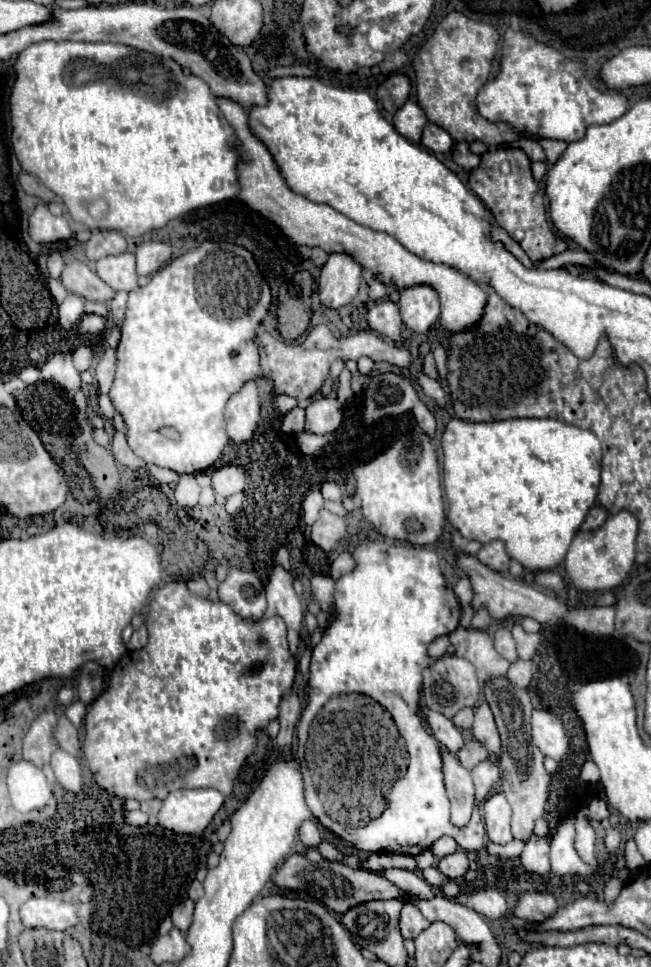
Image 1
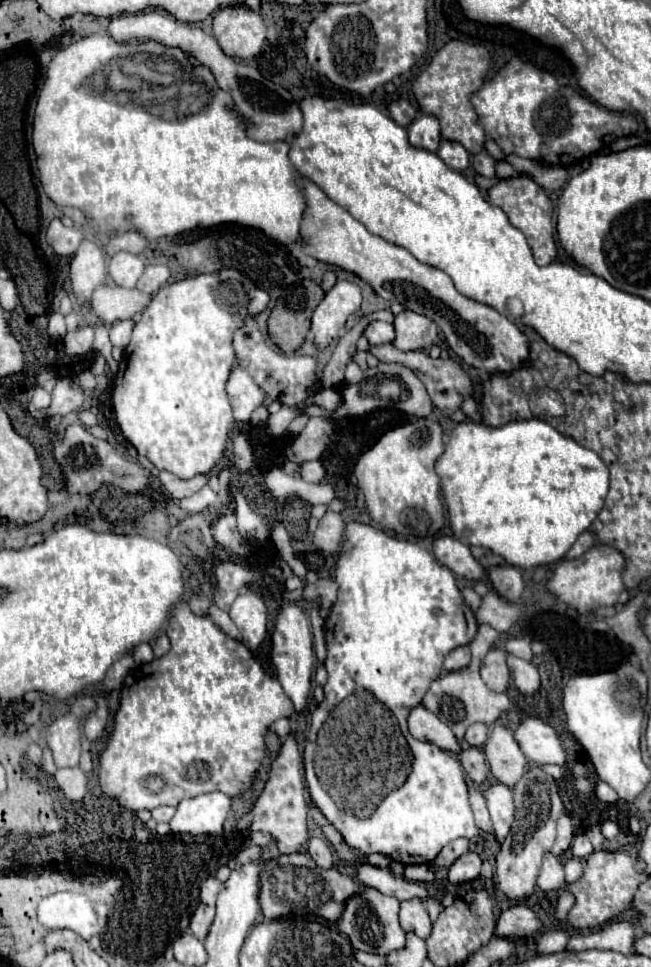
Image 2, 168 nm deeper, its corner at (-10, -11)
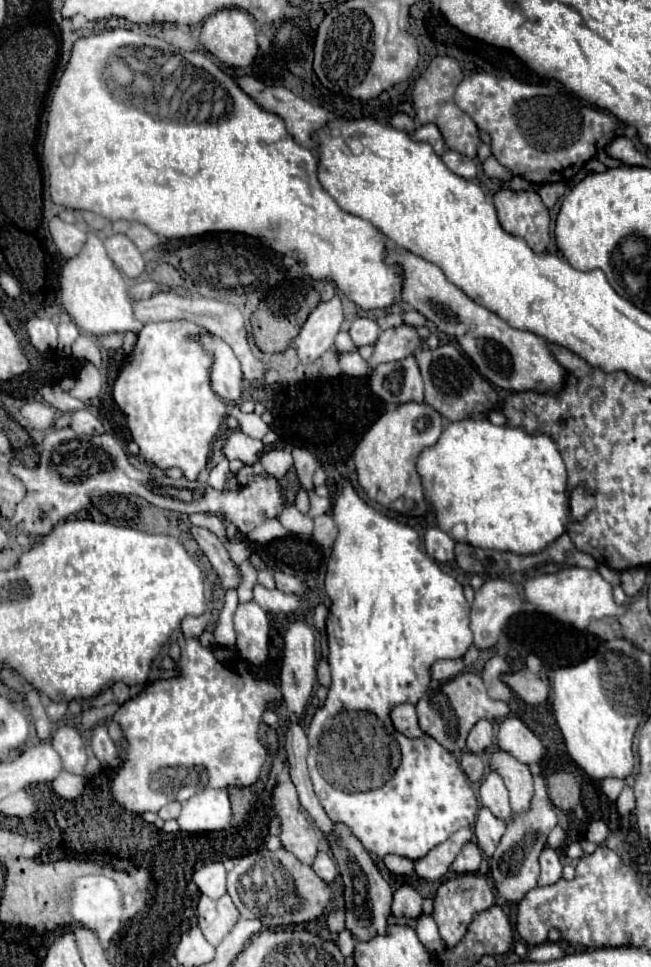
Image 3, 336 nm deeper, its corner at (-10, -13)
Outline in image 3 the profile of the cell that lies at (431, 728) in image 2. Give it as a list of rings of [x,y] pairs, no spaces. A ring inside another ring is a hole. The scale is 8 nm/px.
[[[402,703],[402,705],[396,705],[392,711],[390,711],[390,719],[394,723],[394,727],[404,733],[406,737],[422,737],[422,729],[418,727],[418,717],[416,717],[416,709],[412,703]]]

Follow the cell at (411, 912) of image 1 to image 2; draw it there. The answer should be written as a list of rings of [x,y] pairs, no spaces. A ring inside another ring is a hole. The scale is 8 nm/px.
[[[418,899],[400,903],[400,925],[406,933],[414,933],[420,939],[428,939],[432,931],[432,921],[424,909],[424,903]]]

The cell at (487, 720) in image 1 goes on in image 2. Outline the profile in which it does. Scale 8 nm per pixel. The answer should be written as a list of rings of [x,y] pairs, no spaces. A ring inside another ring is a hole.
[[[504,725],[492,727],[488,741],[484,745],[484,753],[490,763],[492,775],[500,783],[514,787],[518,783],[518,779],[522,777],[524,765],[528,763],[528,759],[524,757],[516,739],[512,737],[512,733]]]

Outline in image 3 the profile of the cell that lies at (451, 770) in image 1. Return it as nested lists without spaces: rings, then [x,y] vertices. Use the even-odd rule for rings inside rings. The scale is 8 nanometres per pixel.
[[[486,807],[480,809],[478,813],[478,819],[476,819],[476,825],[474,825],[474,833],[476,833],[476,841],[478,841],[478,847],[490,857],[500,841],[500,837],[504,835],[506,831],[506,823],[498,817],[494,817]]]

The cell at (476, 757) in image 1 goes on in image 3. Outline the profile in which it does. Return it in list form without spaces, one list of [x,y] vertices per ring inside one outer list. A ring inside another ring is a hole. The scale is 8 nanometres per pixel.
[[[466,751],[466,753],[462,753],[460,765],[462,765],[464,773],[468,775],[468,779],[470,779],[472,783],[478,783],[478,781],[484,777],[484,763],[482,763],[480,755]]]

